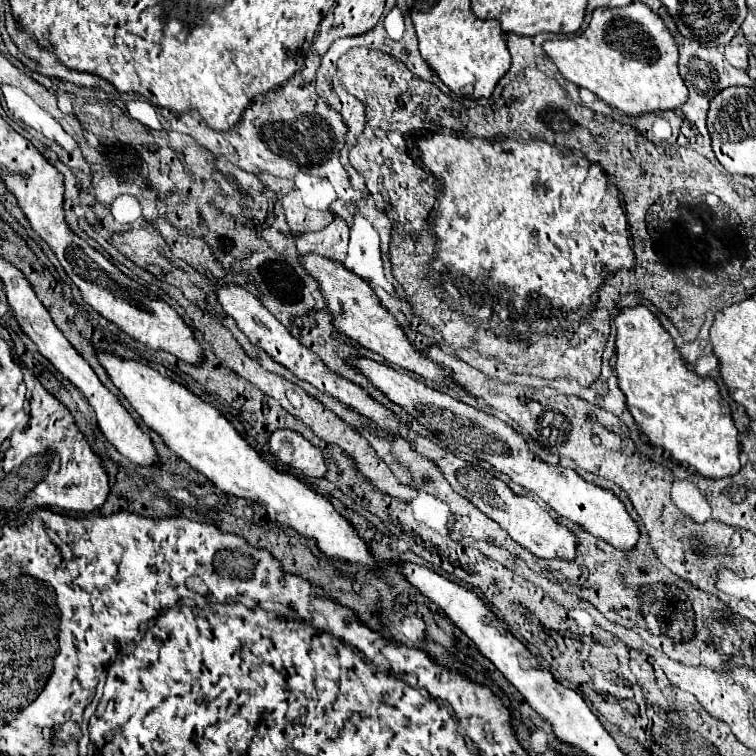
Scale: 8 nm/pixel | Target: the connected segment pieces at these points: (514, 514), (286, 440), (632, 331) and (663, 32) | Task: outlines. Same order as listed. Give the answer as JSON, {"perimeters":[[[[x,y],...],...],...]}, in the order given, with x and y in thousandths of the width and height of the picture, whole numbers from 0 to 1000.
{"perimeters":[[[[557,582],[557,585],[546,587],[546,593],[560,606],[565,606],[565,608],[578,614],[578,619],[583,622],[583,627],[591,632],[591,638],[597,640],[597,646],[604,653],[610,653],[612,659],[626,664],[639,680],[644,680],[649,688],[655,688],[668,704],[673,704],[673,709],[681,717],[687,717],[702,733],[708,733],[710,738],[747,738],[747,741],[761,738],[763,712],[747,696],[737,693],[705,659],[681,653],[665,635],[655,632],[652,627],[647,627],[636,616],[623,616],[620,611],[604,606],[597,598],[583,595],[581,590],[575,590],[567,582]]],[[[364,569],[356,577],[356,593],[377,616],[398,624],[401,630],[425,632],[433,622],[427,598],[388,569]]],[[[853,405],[824,407],[821,415],[813,421],[813,431],[816,431],[813,492],[819,500],[819,513],[827,521],[829,540],[837,548],[843,558],[843,569],[856,582],[856,587],[864,593],[869,590],[877,593],[893,614],[909,614],[930,632],[951,635],[975,627],[980,619],[978,574],[967,553],[967,540],[954,529],[951,511],[946,508],[946,503],[925,500],[919,492],[909,489],[909,481],[903,479],[888,444],[880,439],[872,423]]],[[[848,3],[821,11],[790,11],[776,40],[750,53],[718,56],[721,71],[761,114],[782,119],[829,153],[893,146],[909,132],[909,114],[896,95],[896,58],[880,29]]]]}

